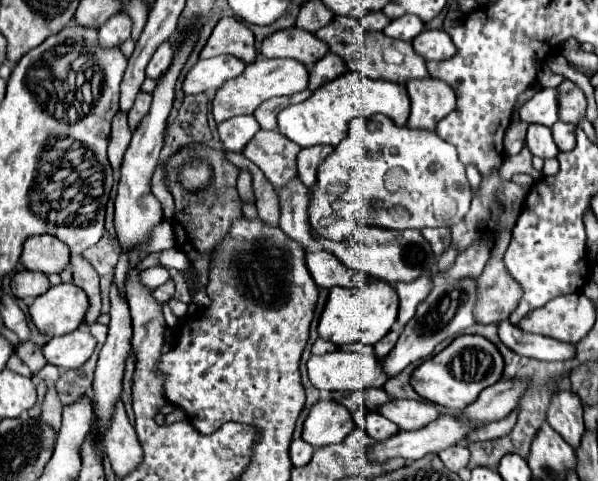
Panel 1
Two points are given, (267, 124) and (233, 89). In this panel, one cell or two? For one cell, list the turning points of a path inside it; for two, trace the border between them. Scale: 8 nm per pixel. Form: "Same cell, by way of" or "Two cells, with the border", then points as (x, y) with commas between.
Two cells, with the border (253, 114), (254, 110), (257, 110), (258, 106), (266, 100), (271, 100), (275, 97), (293, 96), (298, 92), (302, 92), (302, 90), (308, 89)

